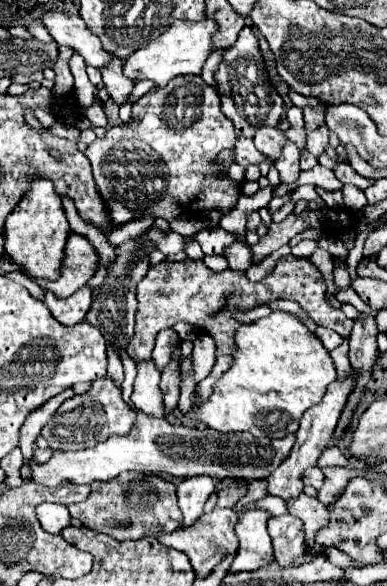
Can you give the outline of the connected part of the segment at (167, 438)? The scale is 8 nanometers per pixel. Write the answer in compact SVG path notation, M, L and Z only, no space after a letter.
M137 411L137 421L133 429L123 437L111 437L111 441L99 443L93 449L83 451L53 451L51 459L43 465L31 461L33 481L39 481L47 487L57 487L61 481L75 483L93 483L109 481L123 471L139 473L169 473L173 477L191 477L191 475L209 475L213 479L265 479L277 465L287 457L293 445L293 435L287 435L279 441L267 437L253 437L251 433L215 433L209 437L209 431L199 431L195 427L171 425L163 417L153 417Z

